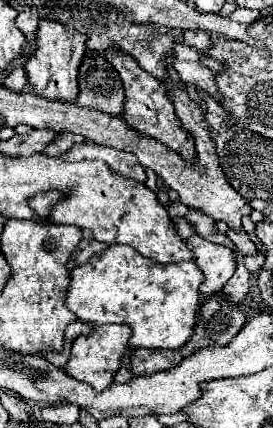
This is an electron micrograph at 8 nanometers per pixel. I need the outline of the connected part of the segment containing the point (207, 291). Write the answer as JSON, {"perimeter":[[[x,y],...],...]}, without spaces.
{"perimeter":[[[192,235],[186,241],[188,249],[194,253],[192,261],[202,269],[204,283],[200,285],[200,295],[210,297],[218,293],[224,283],[234,275],[236,271],[236,259],[234,253],[230,253],[228,247],[210,243],[198,235]]]}

